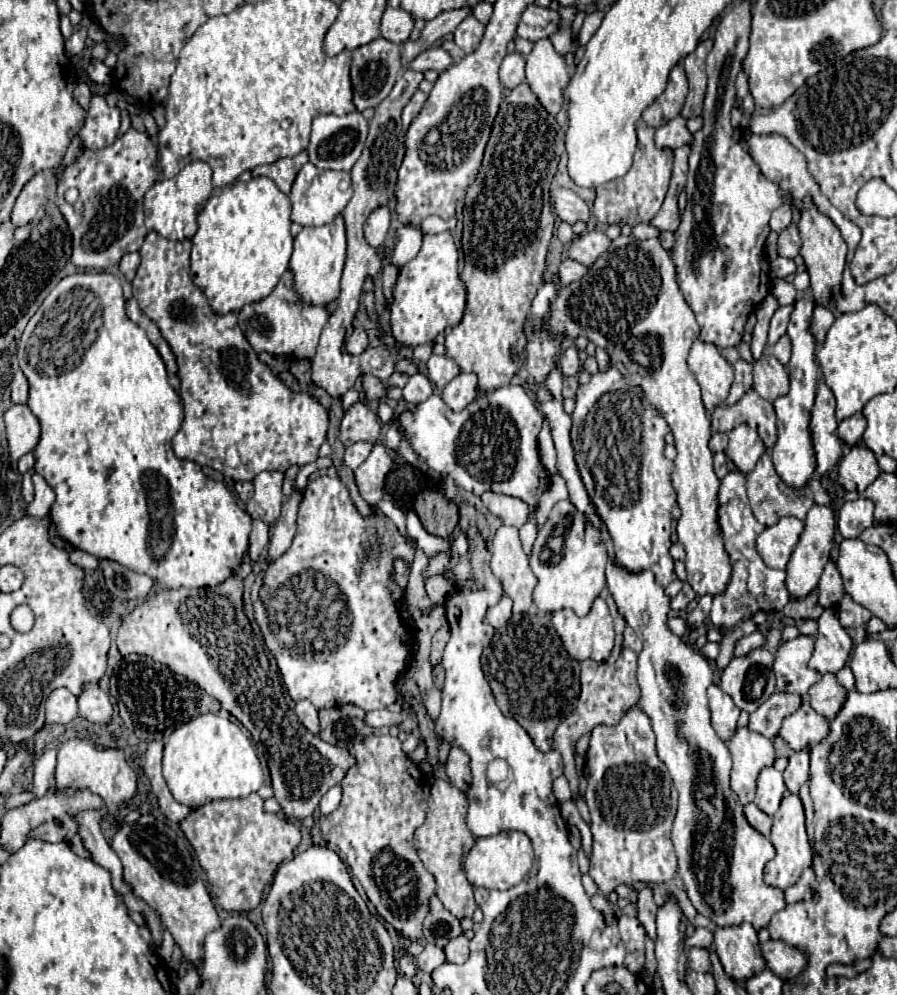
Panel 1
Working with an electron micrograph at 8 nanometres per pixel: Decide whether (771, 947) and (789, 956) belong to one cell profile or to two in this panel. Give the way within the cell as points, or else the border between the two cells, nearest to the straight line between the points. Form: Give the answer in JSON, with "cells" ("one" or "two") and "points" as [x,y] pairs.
{"cells":"one","points":[[778,948]]}

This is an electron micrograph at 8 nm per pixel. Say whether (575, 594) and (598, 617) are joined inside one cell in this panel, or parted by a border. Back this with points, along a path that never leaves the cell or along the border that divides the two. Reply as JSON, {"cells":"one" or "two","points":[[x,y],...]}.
{"cells":"two","points":[[551,614],[562,609],[569,609],[573,610],[573,612],[577,614],[577,616],[586,616],[591,611],[594,601],[602,595]]}

